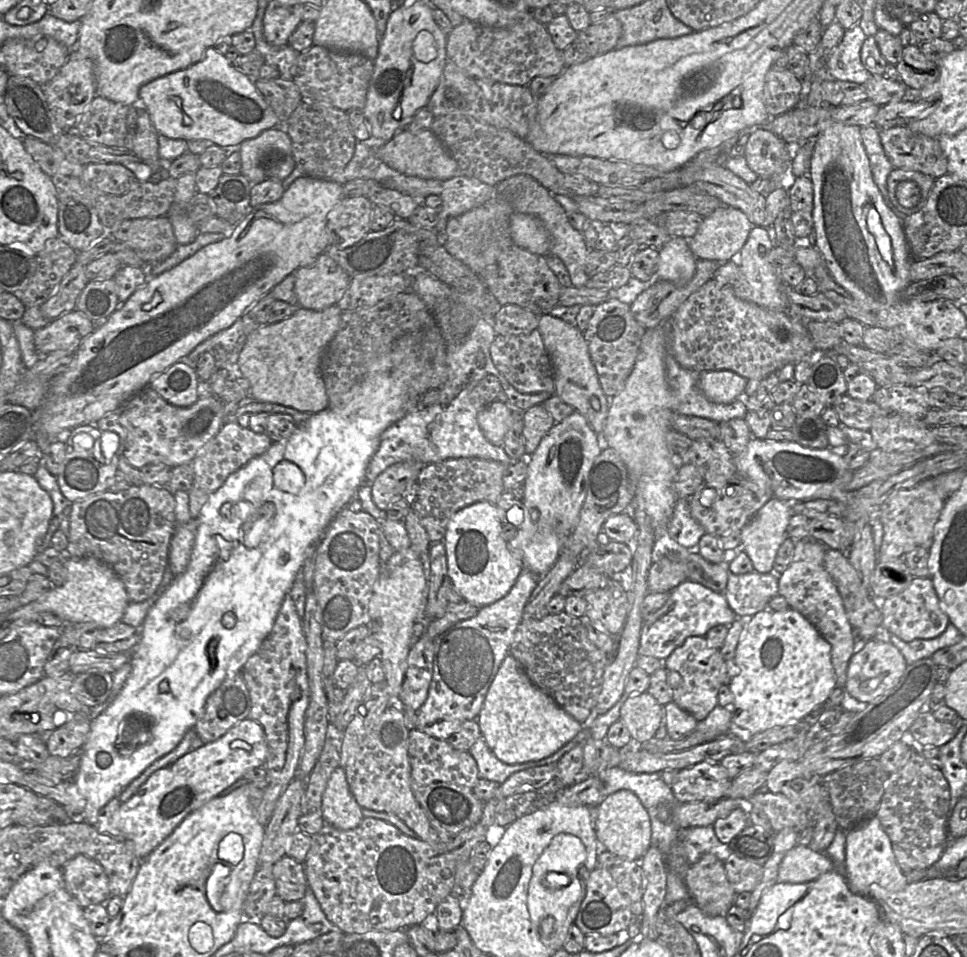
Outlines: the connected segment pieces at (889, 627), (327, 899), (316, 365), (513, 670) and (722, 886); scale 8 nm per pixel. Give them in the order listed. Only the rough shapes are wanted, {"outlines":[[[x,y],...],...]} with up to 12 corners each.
{"outlines":[[[930,577],[879,603],[882,633],[936,638],[950,623]],[[324,823],[307,886],[344,934],[432,923],[478,823],[430,845]],[[337,305],[298,307],[249,334],[236,372],[249,396],[328,408],[320,364]],[[511,654],[477,721],[509,765],[549,757],[582,729]],[[711,853],[690,866],[685,884],[710,916],[726,917],[738,895]]]}

